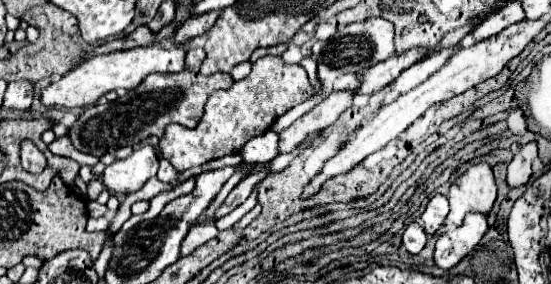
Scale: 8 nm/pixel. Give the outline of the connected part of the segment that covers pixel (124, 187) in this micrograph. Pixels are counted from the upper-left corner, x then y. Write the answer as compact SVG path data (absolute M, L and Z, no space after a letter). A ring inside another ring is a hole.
M144 145L136 149L126 159L116 159L106 167L102 179L104 185L114 193L134 193L142 189L142 185L156 177L158 173L158 155L152 145Z

